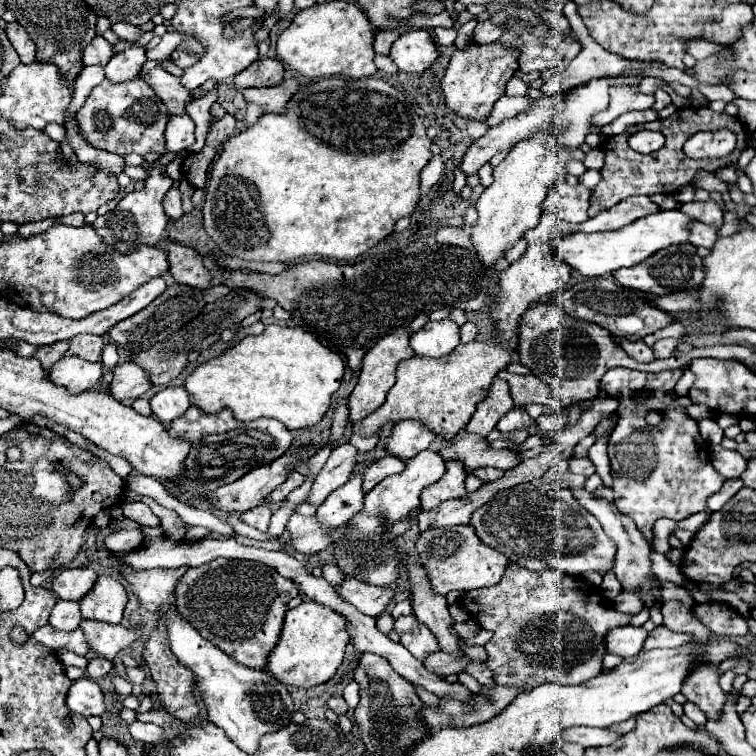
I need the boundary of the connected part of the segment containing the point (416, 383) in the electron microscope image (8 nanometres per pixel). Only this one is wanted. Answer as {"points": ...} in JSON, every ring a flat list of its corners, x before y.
{"points":[[479,342,459,344,451,354,443,358,409,358,397,366,397,382,387,394,383,406,379,406,371,416,365,416,361,422,351,424,355,434,375,436,381,434,385,424,395,424,401,420,419,420,441,440,449,440,459,434,475,412,475,406,487,396,489,386,499,370,507,368,513,360,513,352,503,344]]}

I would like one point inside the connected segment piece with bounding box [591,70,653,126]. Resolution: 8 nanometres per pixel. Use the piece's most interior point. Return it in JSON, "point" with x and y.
{"point":[625,95]}

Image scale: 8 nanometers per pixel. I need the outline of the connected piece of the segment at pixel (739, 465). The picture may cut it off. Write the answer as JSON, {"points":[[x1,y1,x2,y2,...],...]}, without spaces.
{"points":[[719,444,711,446,711,464,713,468,723,476,723,478,739,478,741,472,747,468,747,460,735,452,735,450,725,450]]}

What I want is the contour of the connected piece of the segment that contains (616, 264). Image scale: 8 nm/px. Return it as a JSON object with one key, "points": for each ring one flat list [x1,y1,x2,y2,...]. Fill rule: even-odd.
{"points":[[661,210,657,214,639,218,619,230,595,232,595,234,579,232,579,234,559,236,559,240,553,240,553,248,555,248,555,256,559,256,559,260,563,260,567,266,575,268,577,272,581,272,587,278,597,278,597,276,611,274,623,266,625,268,635,266,661,248,687,242,689,240,689,228,687,228,689,222,691,222,691,218,679,210]]}

